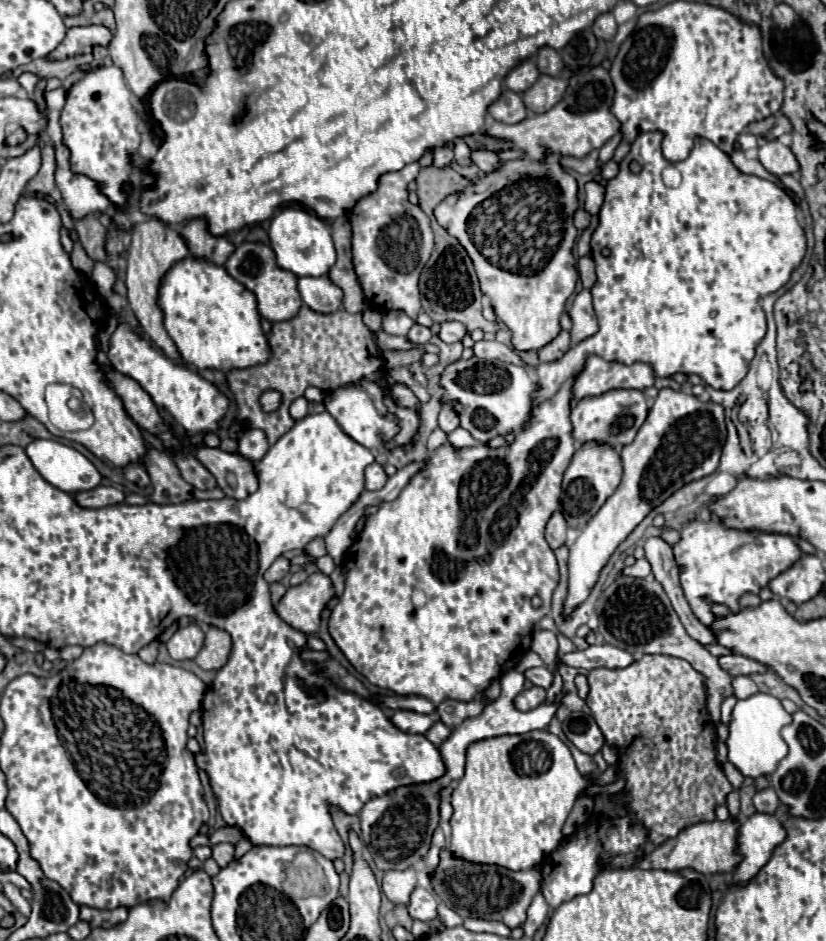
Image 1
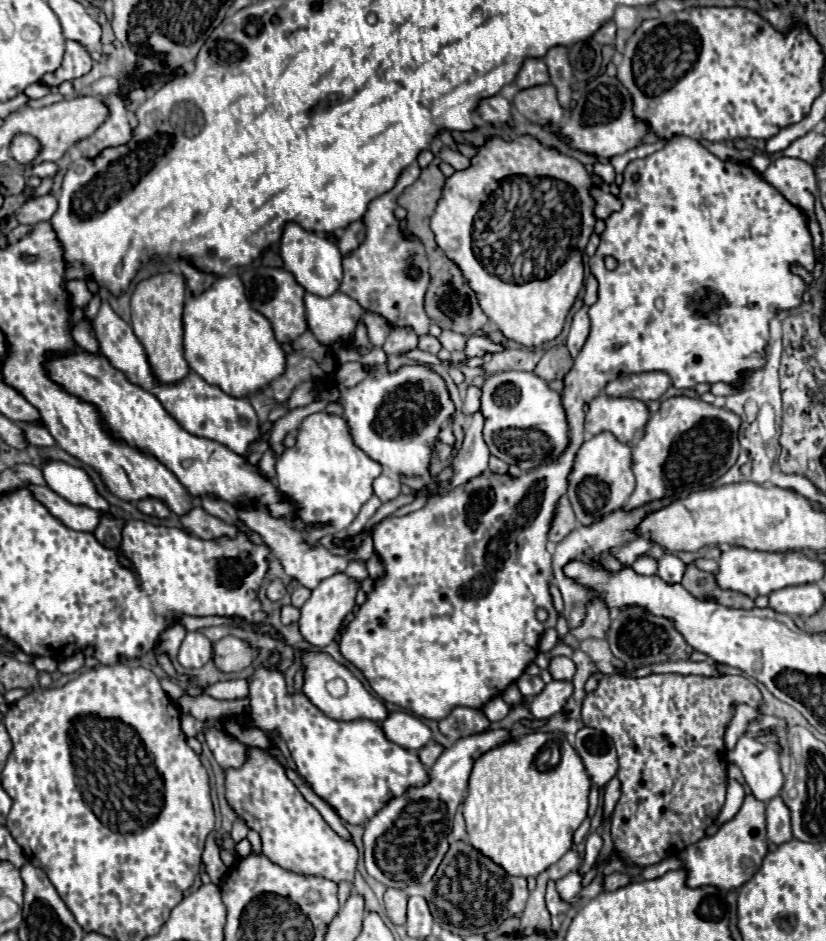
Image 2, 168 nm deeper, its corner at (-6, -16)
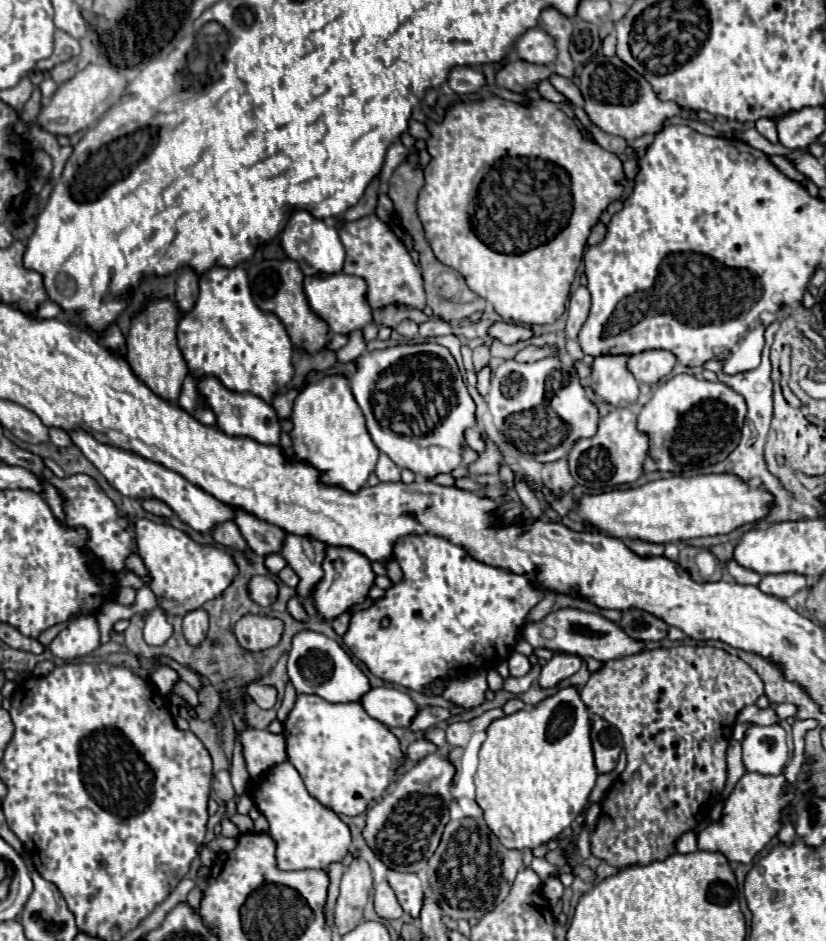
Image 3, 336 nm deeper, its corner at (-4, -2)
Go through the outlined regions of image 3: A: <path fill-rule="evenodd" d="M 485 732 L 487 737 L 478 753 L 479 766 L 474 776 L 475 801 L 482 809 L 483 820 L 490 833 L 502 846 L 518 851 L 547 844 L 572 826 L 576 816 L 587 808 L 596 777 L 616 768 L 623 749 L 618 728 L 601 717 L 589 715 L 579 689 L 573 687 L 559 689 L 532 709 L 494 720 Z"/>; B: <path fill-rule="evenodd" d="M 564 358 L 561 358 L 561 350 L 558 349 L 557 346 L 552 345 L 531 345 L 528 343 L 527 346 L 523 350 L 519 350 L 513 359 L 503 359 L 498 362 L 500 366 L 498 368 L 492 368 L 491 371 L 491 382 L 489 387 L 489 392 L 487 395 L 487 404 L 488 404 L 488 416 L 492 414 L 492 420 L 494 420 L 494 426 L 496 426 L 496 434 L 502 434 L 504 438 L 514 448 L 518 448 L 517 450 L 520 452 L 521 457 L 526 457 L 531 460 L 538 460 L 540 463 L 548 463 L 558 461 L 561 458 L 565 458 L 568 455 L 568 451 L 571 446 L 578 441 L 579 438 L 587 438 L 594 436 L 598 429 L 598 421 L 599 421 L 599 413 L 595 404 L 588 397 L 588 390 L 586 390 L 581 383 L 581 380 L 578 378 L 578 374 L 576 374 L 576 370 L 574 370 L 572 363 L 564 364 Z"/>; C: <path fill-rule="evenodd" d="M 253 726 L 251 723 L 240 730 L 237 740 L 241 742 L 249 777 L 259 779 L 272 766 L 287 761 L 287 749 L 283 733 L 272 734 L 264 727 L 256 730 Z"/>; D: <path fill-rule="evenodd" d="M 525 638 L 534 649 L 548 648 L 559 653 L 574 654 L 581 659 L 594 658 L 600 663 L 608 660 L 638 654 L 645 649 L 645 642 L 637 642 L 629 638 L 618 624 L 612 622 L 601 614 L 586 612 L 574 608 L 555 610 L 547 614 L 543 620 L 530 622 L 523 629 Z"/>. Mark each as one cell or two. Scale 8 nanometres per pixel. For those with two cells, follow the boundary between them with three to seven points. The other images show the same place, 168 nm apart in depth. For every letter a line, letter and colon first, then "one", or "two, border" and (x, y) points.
A: two, border (592, 716), (590, 719), (589, 737), (593, 762), (599, 773)
B: two, border (560, 358), (548, 356), (530, 362), (512, 359)
C: one
D: one

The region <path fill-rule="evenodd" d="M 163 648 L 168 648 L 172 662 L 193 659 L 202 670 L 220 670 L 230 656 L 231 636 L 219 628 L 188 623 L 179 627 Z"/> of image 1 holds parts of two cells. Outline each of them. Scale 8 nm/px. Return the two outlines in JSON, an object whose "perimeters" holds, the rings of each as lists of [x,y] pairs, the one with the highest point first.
{"perimeters":[[[[188,623],[179,627],[163,648],[168,648],[172,662],[187,661],[198,655],[205,639],[205,628],[199,623]]],[[[206,626],[202,649],[193,658],[195,664],[202,670],[220,670],[230,656],[231,636],[219,628]]]]}

